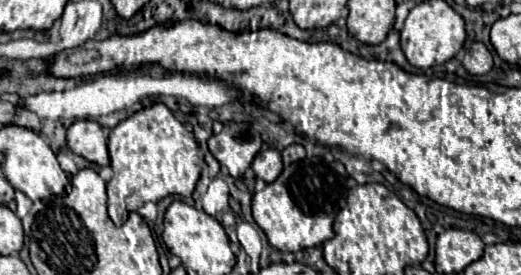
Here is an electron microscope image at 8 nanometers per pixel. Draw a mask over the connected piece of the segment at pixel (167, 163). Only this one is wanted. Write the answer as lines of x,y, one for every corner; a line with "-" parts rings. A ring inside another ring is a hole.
160,102
134,112
114,126
108,138
108,150
114,170
108,182
108,216
116,226
146,202
160,202
170,194
190,196
204,166
194,136

